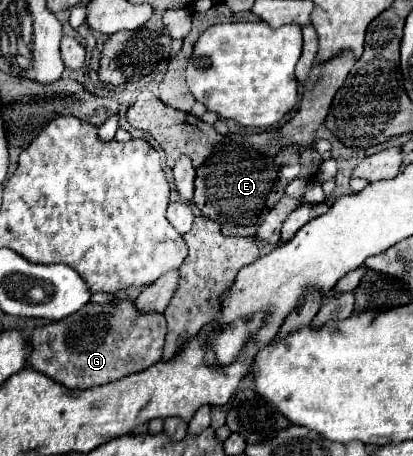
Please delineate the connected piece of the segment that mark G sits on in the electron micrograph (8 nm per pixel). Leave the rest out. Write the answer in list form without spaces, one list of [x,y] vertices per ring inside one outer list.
[[[115,300],[109,304],[89,302],[69,318],[63,318],[59,322],[51,322],[47,326],[33,330],[33,338],[29,336],[29,348],[33,344],[33,354],[29,354],[27,358],[27,366],[47,374],[49,378],[57,380],[59,384],[65,384],[67,388],[85,390],[91,386],[119,380],[133,372],[141,372],[153,366],[155,362],[159,362],[163,356],[165,332],[167,332],[167,324],[163,314],[139,314],[131,300]]]

